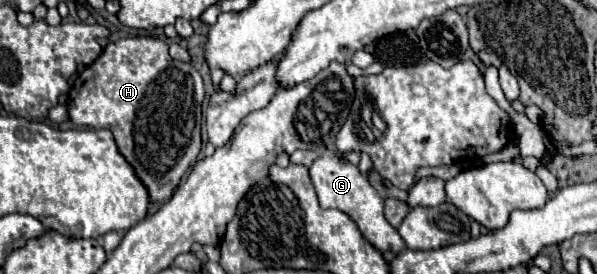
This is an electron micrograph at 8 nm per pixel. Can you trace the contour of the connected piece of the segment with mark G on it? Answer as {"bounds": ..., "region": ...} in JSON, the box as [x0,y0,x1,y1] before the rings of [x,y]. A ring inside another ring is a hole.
{"bounds":[310,150,404,254],"region":[[[326,150],[322,158],[314,160],[314,164],[310,166],[310,178],[312,184],[316,188],[318,200],[322,208],[336,208],[342,210],[344,214],[348,214],[356,226],[360,228],[360,232],[364,234],[364,238],[380,252],[394,252],[398,254],[404,248],[404,240],[400,238],[398,230],[394,230],[394,226],[384,218],[384,200],[382,196],[376,192],[376,188],[372,188],[372,184],[362,176],[362,172],[352,166],[350,162],[344,162],[336,156],[336,152]]]}

